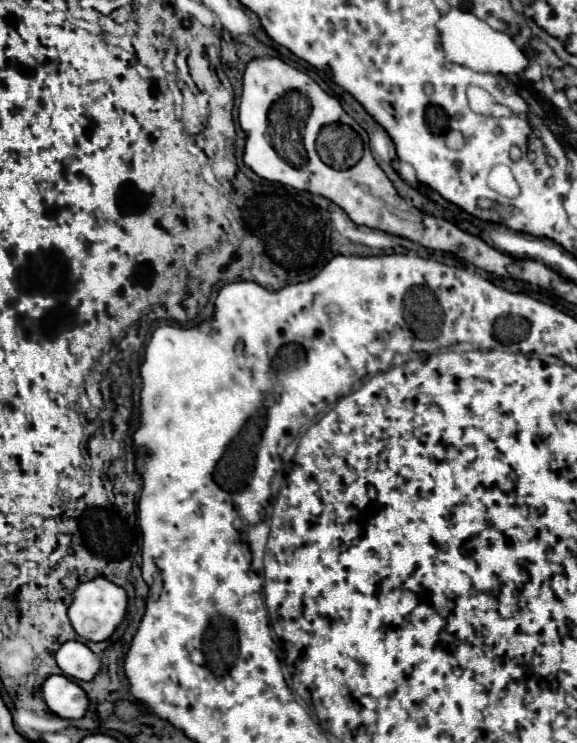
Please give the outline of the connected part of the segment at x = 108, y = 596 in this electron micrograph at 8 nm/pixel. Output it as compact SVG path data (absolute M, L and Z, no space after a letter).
M95 578L95 580L89 580L89 582L79 584L75 588L67 614L69 614L73 630L81 638L91 640L91 642L103 642L123 622L125 612L127 612L127 594L125 594L125 590L119 588L117 584L105 580L105 578Z

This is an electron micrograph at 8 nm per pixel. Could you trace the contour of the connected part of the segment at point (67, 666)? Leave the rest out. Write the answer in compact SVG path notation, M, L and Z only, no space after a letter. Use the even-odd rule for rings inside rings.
M65 642L55 652L55 662L65 676L77 680L93 680L99 672L99 658L81 642Z

